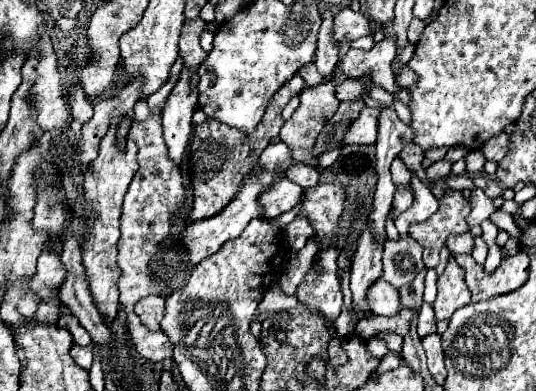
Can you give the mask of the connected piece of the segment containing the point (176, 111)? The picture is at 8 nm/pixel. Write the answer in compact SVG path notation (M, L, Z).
M182 71L176 87L166 99L166 107L162 111L164 125L164 141L168 145L168 157L182 163L186 147L192 137L192 115L198 107L198 91L190 89L190 73Z

